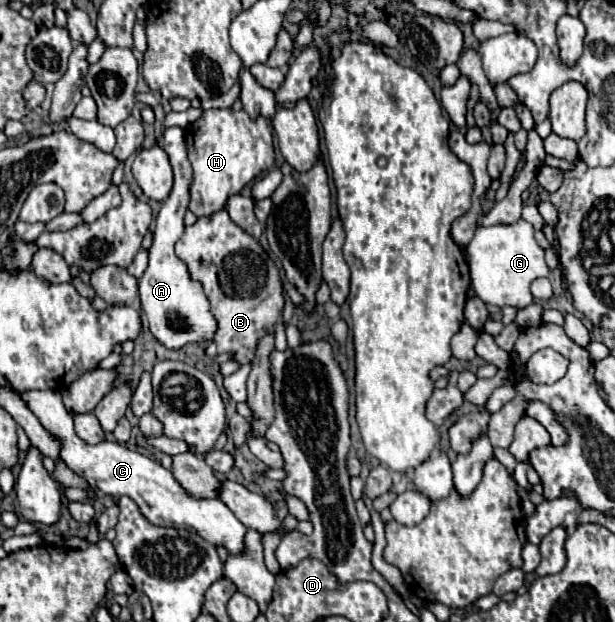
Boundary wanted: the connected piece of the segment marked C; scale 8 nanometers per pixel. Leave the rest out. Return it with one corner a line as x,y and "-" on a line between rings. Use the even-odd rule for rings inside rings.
43,389
43,391
17,391
25,403
29,403
29,409
37,415
45,431
53,439
61,443
59,449
59,459
77,475
81,475
93,489
99,489
107,495
113,497
123,497
129,495
141,509
141,513
153,523
161,527
175,527
175,529
187,529
195,531
201,535
205,541
213,545
225,545
229,553
239,553
243,551
243,535
247,527
221,503
219,499
193,499
189,497
181,485
175,481
173,473
155,463
153,459
127,449
125,445
119,443
109,443
101,441
97,445
89,445
83,439
77,437
73,431
73,419
71,413
65,409
61,393
53,389

